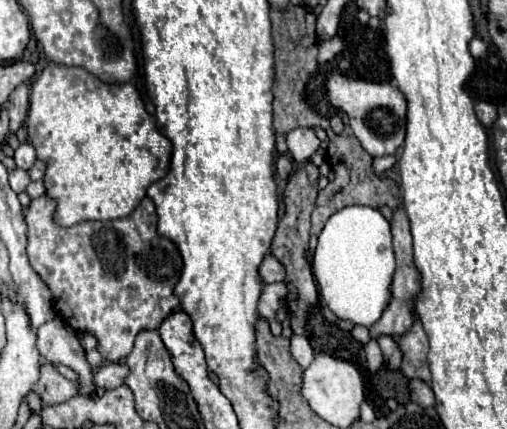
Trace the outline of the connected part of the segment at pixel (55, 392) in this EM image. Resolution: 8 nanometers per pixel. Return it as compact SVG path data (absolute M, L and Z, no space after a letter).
M42 365L40 367L40 381L36 383L34 391L40 395L42 405L64 403L64 401L72 399L74 395L78 395L76 383L68 381L66 377L62 377L54 369L54 365Z

